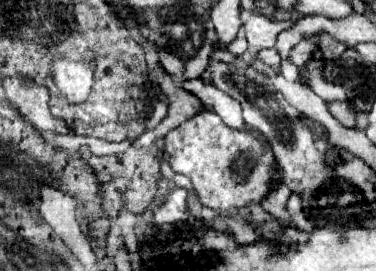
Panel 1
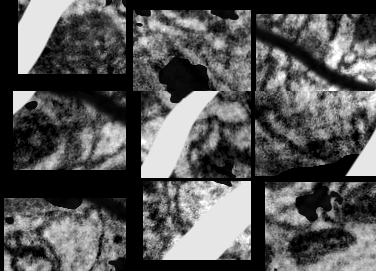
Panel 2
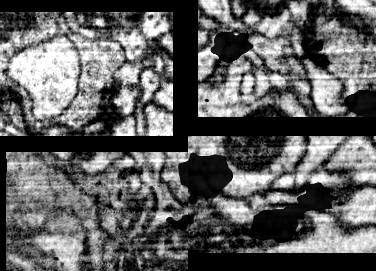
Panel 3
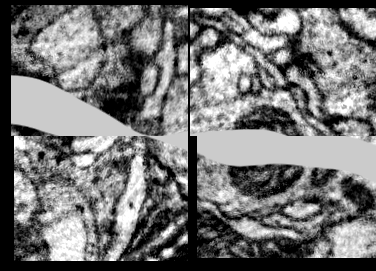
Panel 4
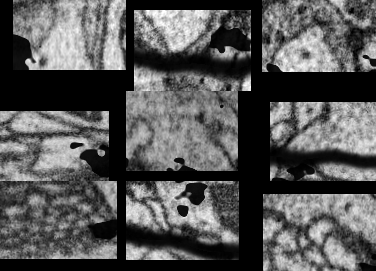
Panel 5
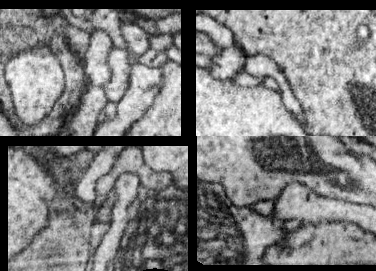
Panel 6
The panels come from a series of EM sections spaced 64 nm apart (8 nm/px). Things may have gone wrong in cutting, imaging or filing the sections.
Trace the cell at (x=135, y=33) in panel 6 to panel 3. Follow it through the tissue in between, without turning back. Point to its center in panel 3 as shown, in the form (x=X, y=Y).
(x=156, y=23)

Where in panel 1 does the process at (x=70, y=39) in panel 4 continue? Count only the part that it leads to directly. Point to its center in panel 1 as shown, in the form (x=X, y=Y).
(x=74, y=79)

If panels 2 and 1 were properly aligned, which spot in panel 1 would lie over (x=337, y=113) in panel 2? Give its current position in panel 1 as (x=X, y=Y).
(x=92, y=230)

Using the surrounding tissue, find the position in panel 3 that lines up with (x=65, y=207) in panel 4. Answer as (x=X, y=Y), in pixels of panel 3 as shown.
(x=60, y=217)

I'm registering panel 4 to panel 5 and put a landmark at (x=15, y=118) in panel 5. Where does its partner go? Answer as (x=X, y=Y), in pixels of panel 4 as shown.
(x=287, y=206)

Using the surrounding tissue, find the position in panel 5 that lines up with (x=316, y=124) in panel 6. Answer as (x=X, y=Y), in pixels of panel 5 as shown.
(x=169, y=217)

